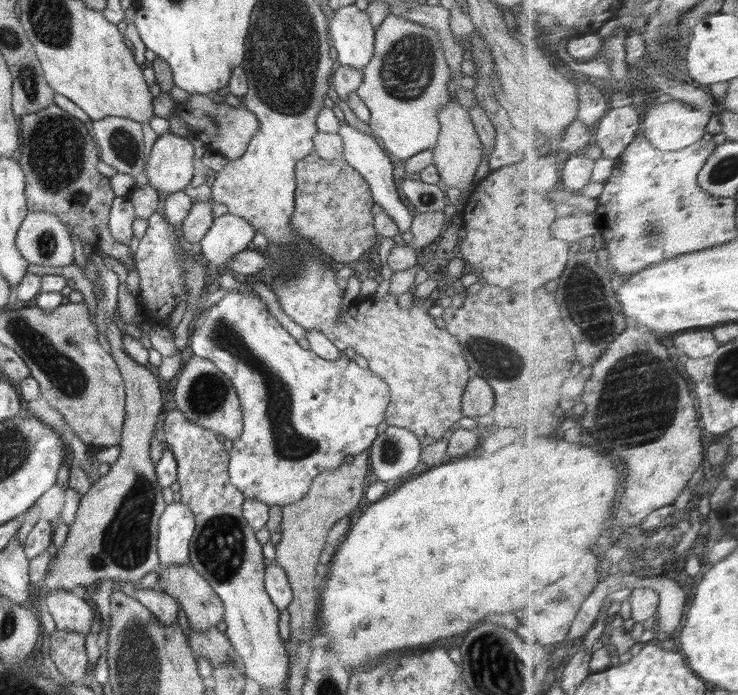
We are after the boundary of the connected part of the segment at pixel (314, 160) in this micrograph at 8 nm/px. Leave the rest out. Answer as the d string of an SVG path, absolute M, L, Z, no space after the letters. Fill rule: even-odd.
M315 153L308 154L295 165L295 182L295 212L291 226L331 262L358 261L376 244L377 230L372 214L375 202L369 185L343 158L328 161Z

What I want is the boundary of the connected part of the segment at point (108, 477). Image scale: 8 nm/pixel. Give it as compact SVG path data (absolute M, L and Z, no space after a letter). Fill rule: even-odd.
M110 315L106 325L106 338L110 344L110 354L115 360L118 370L125 382L125 411L122 440L120 440L120 456L111 465L106 475L101 476L96 484L91 485L88 492L82 495L74 521L69 526L66 541L57 549L56 559L52 560L52 568L43 582L34 588L34 593L50 594L54 590L74 592L76 588L86 588L102 580L113 580L127 586L137 584L138 580L148 572L159 570L162 562L158 558L157 538L159 520L166 508L161 486L155 473L155 464L150 458L150 441L154 435L155 425L161 420L162 398L160 384L156 376L144 365L138 364L122 348L123 335L118 327L118 316Z

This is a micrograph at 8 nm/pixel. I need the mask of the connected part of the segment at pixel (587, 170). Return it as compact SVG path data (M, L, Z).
M584 153L564 157L562 181L569 194L581 192L594 178L597 160Z

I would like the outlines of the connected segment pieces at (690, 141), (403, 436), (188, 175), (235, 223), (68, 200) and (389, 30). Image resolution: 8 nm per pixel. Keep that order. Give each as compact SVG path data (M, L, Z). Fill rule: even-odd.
M671 100L658 104L654 108L648 108L644 112L641 132L658 149L664 152L678 151L696 145L702 139L709 137L708 124L712 120L712 115L713 113L710 110L698 110L698 108L694 108L694 106L690 106L690 104L684 101Z
M388 425L368 450L370 471L382 482L406 478L420 464L422 448L410 430Z
M174 133L158 135L156 142L154 142L152 153L148 158L148 163L144 166L146 178L143 180L162 195L182 192L190 184L193 175L195 175L194 156L194 147L186 137L181 137Z
M229 213L213 218L209 232L200 240L202 256L209 260L211 269L224 267L232 255L248 248L254 234L244 218Z
M54 103L19 119L22 150L17 156L25 177L27 212L47 212L72 227L82 244L89 243L95 254L104 253L124 263L126 270L135 266L129 246L114 240L108 229L109 213L116 198L110 179L98 172L99 147L89 125L68 114Z
M388 14L382 24L375 29L372 59L362 69L364 78L355 91L369 108L371 119L368 126L372 128L377 141L387 154L392 154L402 161L416 154L432 151L437 146L441 126L436 114L450 102L454 90L451 68L446 62L444 51L440 35L434 27L410 22L394 14Z

